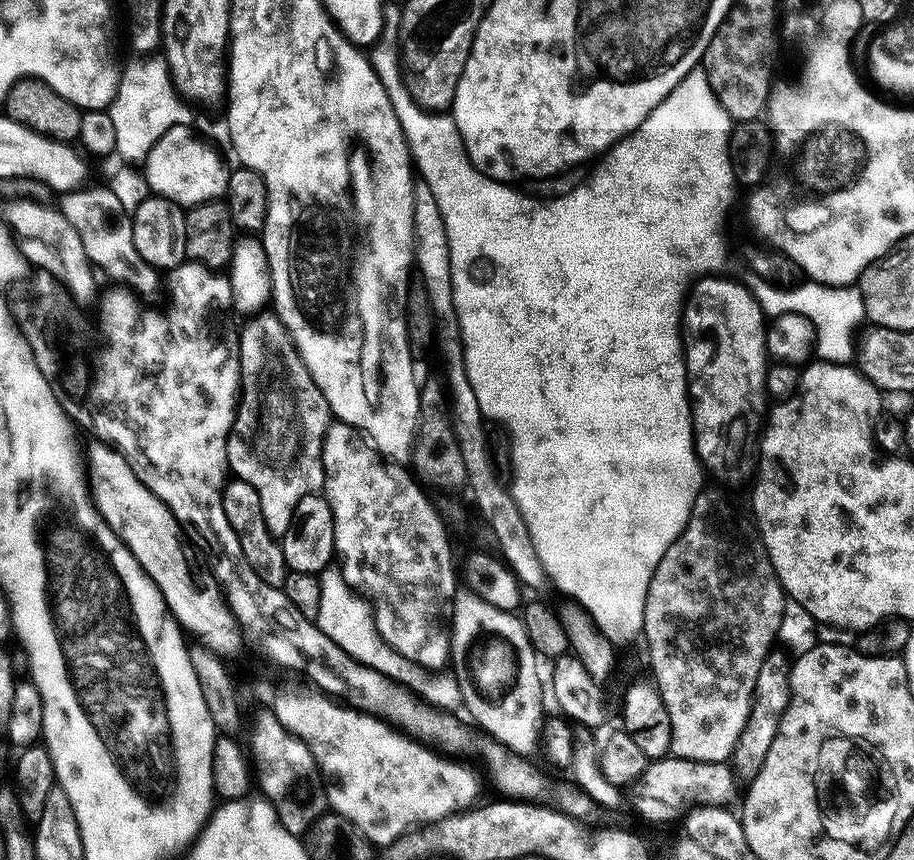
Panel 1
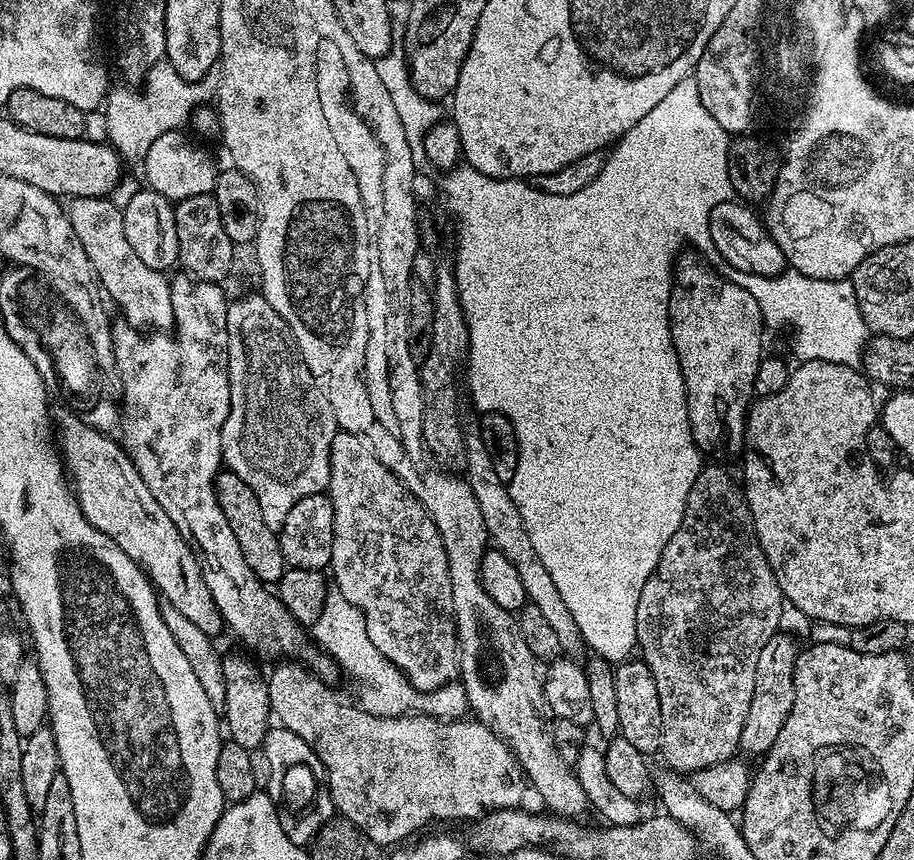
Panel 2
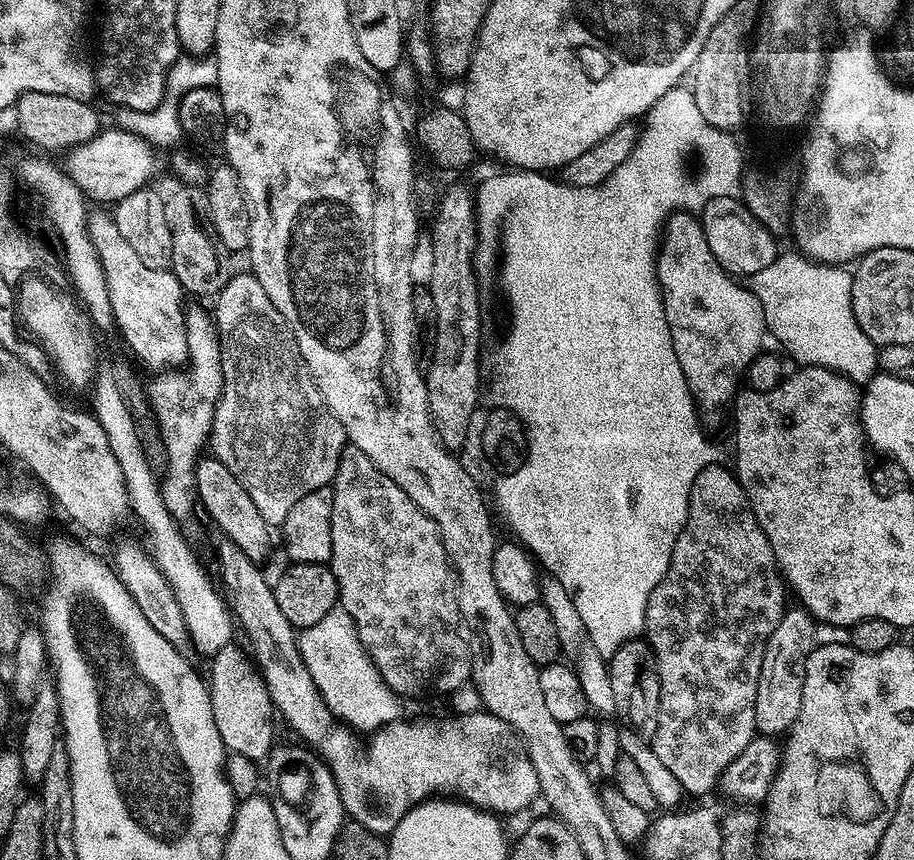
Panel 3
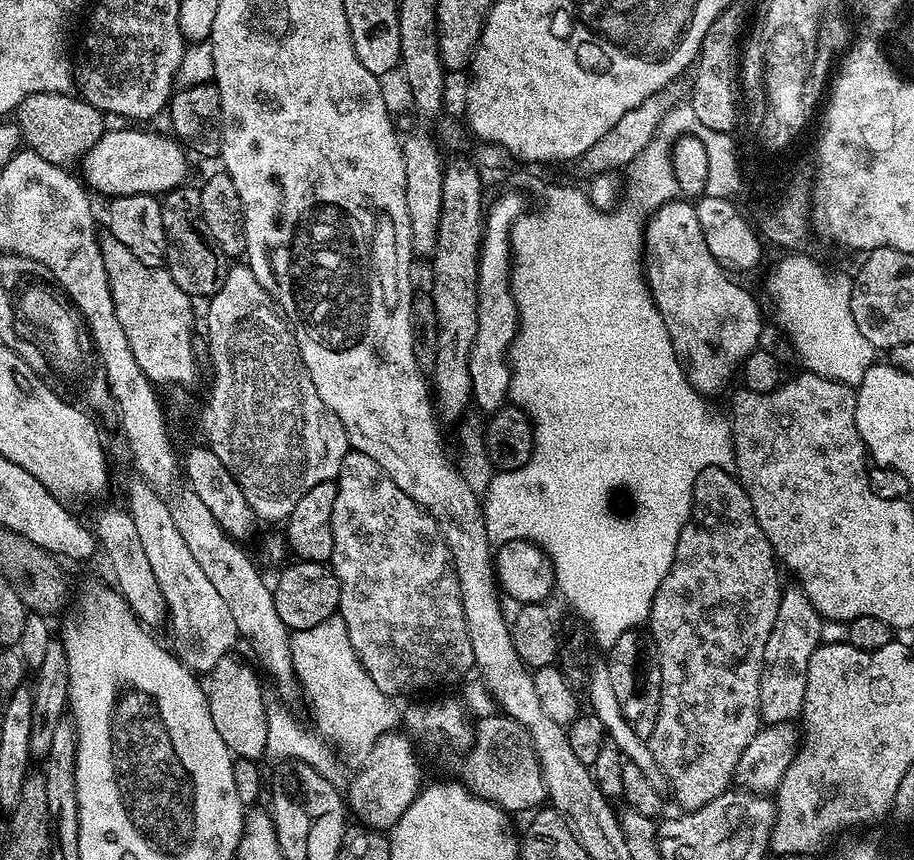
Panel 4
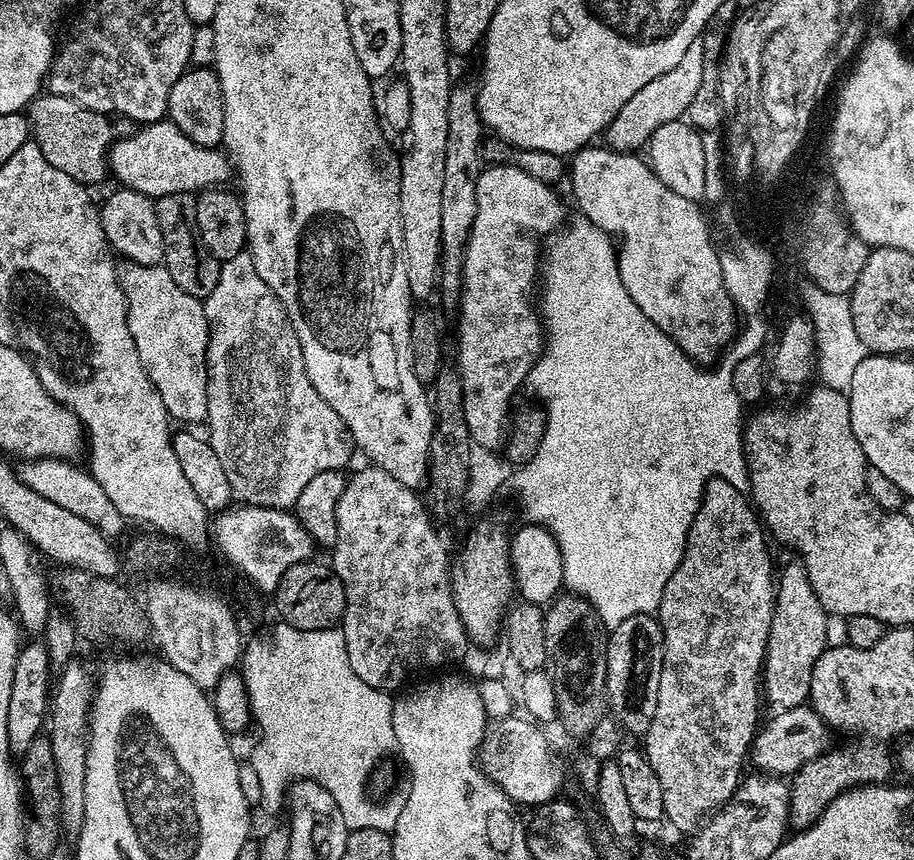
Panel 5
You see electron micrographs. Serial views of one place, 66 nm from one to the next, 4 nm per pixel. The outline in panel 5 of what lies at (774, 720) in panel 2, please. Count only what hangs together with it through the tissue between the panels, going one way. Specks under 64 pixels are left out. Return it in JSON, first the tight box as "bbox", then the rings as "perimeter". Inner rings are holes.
{"bbox":[762,562,829,710],"perimeter":[[[793,562],[781,572],[779,569],[775,586],[776,601],[764,651],[762,696],[767,703],[769,700],[773,704],[773,709],[779,710],[793,708],[808,700],[814,662],[818,662],[818,658],[828,647],[826,618],[829,613],[825,612],[822,602],[818,602],[818,594],[814,594],[814,586],[810,586],[804,564]]]}

